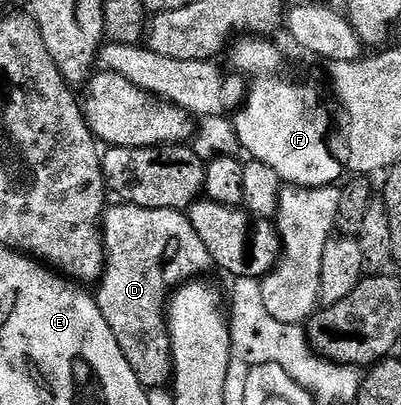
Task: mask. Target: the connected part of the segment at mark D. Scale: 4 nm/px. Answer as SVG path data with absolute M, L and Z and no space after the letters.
M130 203L118 204L112 204L106 210L101 222L101 241L105 246L107 270L103 273L103 282L97 292L99 310L115 332L119 346L125 351L140 383L144 387L163 385L166 381L168 384L173 377L171 338L166 315L169 298L176 287L206 274L203 272L213 265L212 253L194 229L186 212L178 209L143 209Z

